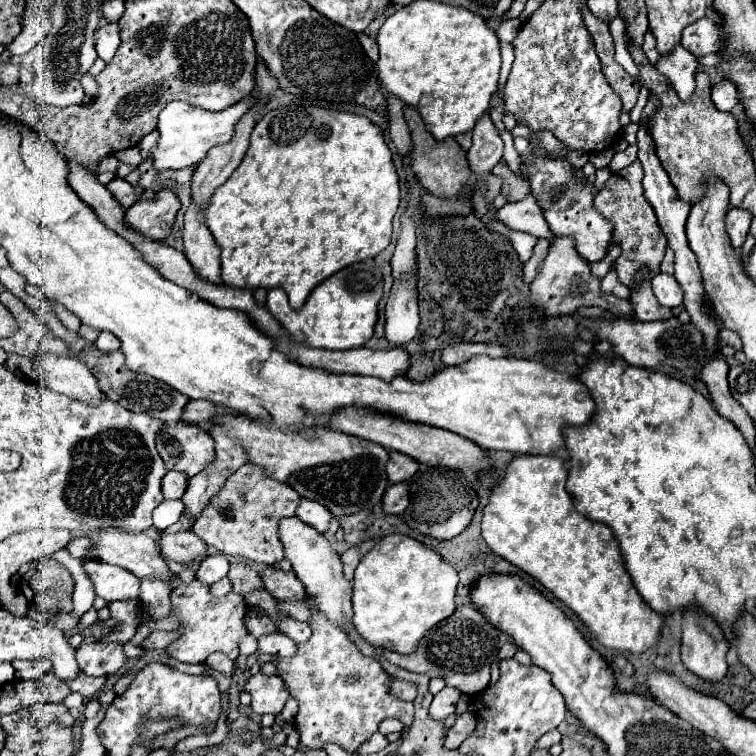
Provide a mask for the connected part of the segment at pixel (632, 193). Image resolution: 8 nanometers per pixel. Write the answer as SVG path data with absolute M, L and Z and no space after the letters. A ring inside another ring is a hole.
M636 159L632 165L624 167L622 171L612 173L612 177L606 181L604 189L596 195L594 207L616 225L614 229L614 243L622 245L622 255L616 259L616 273L618 279L632 287L634 285L634 275L642 267L650 267L652 273L656 275L660 269L660 261L664 257L664 251L668 247L666 237L662 235L662 229L656 221L656 215L652 213L652 207L648 205L642 189L642 165Z

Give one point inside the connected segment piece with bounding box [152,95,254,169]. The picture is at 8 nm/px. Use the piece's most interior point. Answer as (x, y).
(187, 133)

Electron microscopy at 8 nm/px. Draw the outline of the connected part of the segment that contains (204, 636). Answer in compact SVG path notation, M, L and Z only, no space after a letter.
M196 579L190 585L180 583L172 591L170 597L172 597L172 615L184 623L184 627L178 629L182 633L180 641L174 641L166 649L166 653L170 657L174 657L182 663L204 663L206 657L214 651L222 651L230 659L236 659L240 655L238 641L248 633L246 623L244 623L248 605L242 595L228 593L226 597L214 597L214 595L210 595L208 585L204 585Z

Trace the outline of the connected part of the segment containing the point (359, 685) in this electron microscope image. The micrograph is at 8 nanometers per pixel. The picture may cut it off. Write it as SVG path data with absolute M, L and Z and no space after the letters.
M314 607L312 611L310 641L298 645L294 657L276 661L290 695L300 703L294 719L300 743L310 749L322 749L326 741L332 741L346 751L356 751L360 743L368 741L368 737L372 737L378 731L378 725L388 717L396 717L404 725L410 725L414 719L414 705L398 699L390 691L386 681L388 673L382 669L380 661L362 655L342 629Z

